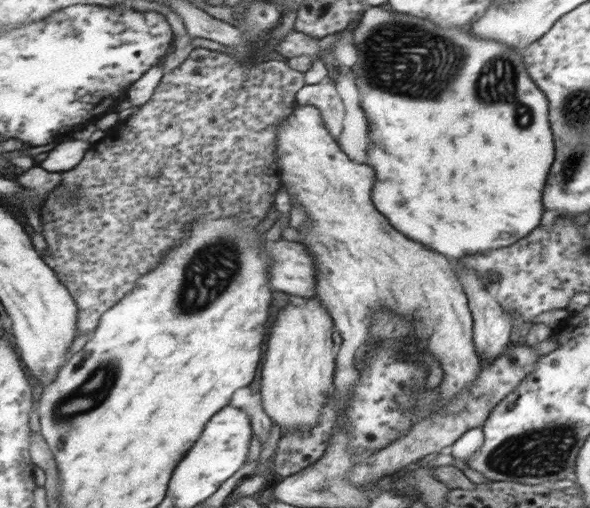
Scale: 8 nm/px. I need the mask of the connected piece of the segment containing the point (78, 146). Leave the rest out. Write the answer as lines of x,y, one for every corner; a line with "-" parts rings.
69,140
59,144
47,156
41,157
41,168
47,172
67,172
77,166
84,157
84,154
93,145
85,140

